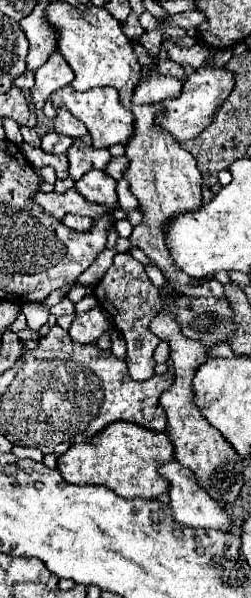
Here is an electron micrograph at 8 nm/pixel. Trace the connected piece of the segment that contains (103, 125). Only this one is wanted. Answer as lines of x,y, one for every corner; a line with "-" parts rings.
64,86
56,90
52,96
54,108
66,108
72,116
82,120
88,126
88,132
92,136
92,144
96,148
108,148
112,144
126,144
132,130
134,130
134,118
132,114
126,114
118,100
118,92
114,88
94,88
88,92
76,92
72,86

